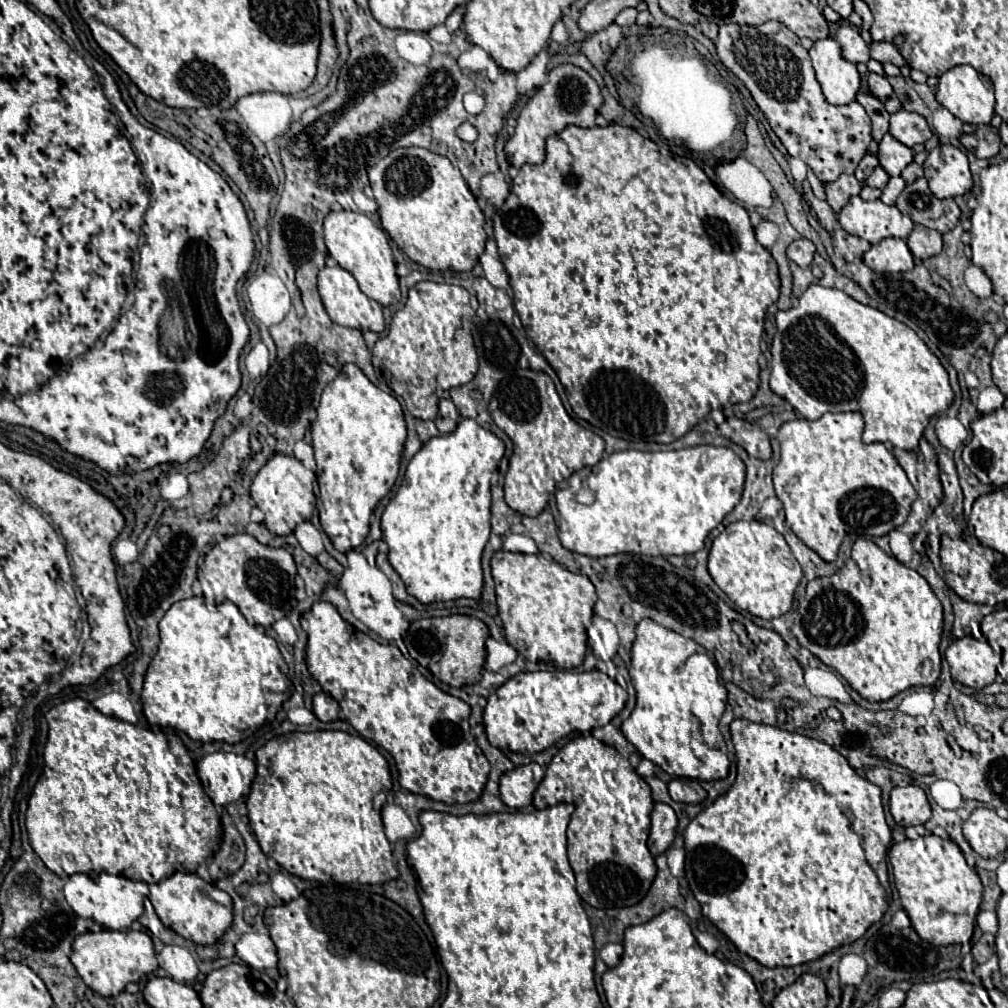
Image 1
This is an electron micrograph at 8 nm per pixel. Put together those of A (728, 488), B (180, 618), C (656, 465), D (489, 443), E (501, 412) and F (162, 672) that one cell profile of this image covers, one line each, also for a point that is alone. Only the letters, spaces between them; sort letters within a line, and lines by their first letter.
A C
B F
D
E

